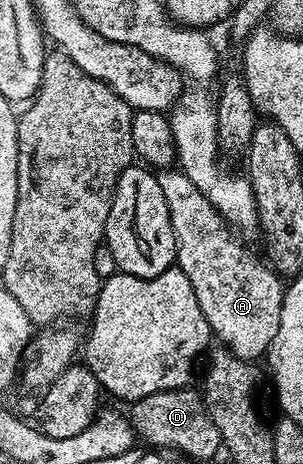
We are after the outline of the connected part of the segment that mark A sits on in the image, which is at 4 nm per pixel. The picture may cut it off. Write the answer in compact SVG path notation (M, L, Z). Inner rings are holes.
M174 166L163 167L157 173L157 177L160 190L164 190L164 202L168 202L172 230L176 234L176 250L178 251L176 267L184 274L188 274L188 282L192 282L192 290L196 290L196 302L200 302L200 310L204 310L204 318L208 322L213 339L219 340L222 343L219 345L236 358L251 362L261 361L261 356L263 359L269 353L272 338L276 338L276 330L280 330L284 284L279 273L265 263L262 265L241 244L243 241L219 214L216 206L212 206L212 202L208 202L208 198L200 194L192 178L188 178Z

